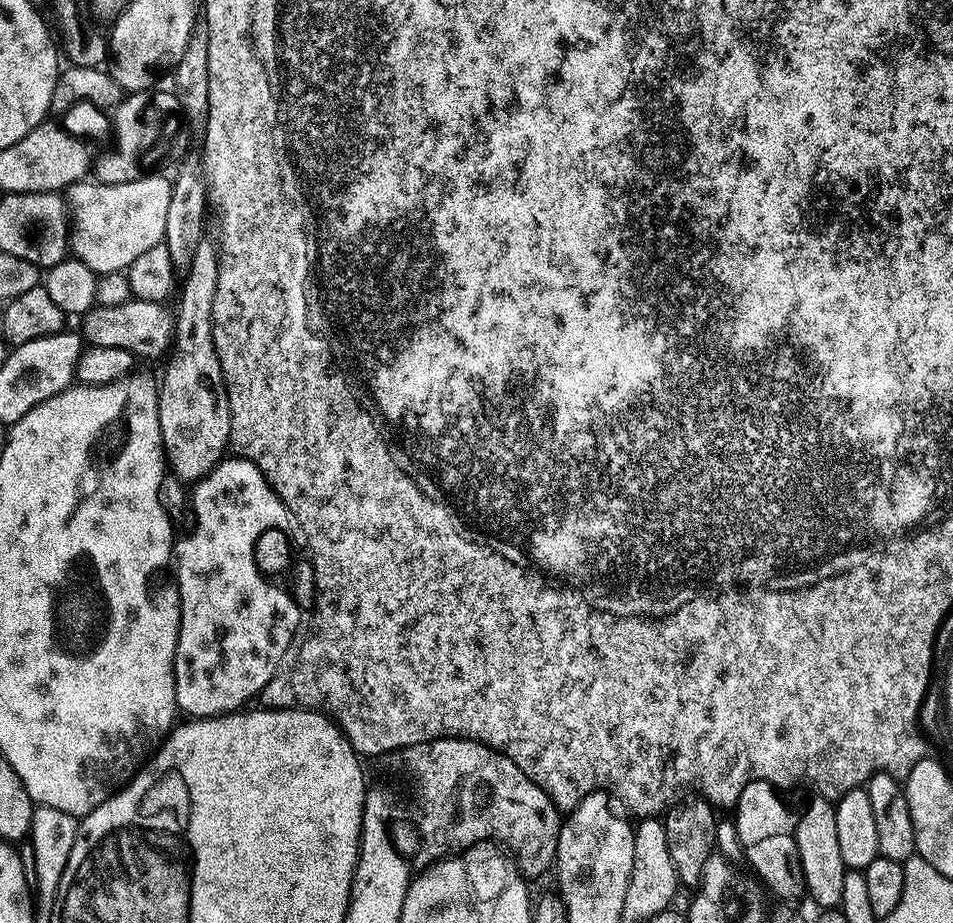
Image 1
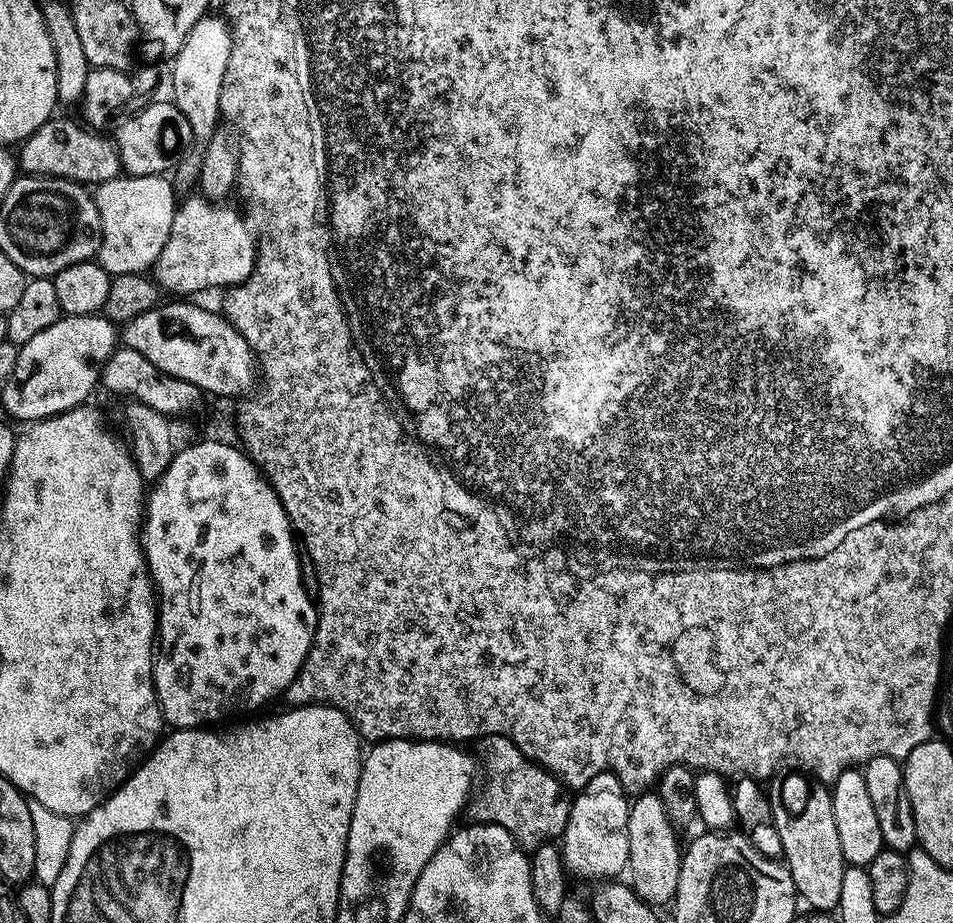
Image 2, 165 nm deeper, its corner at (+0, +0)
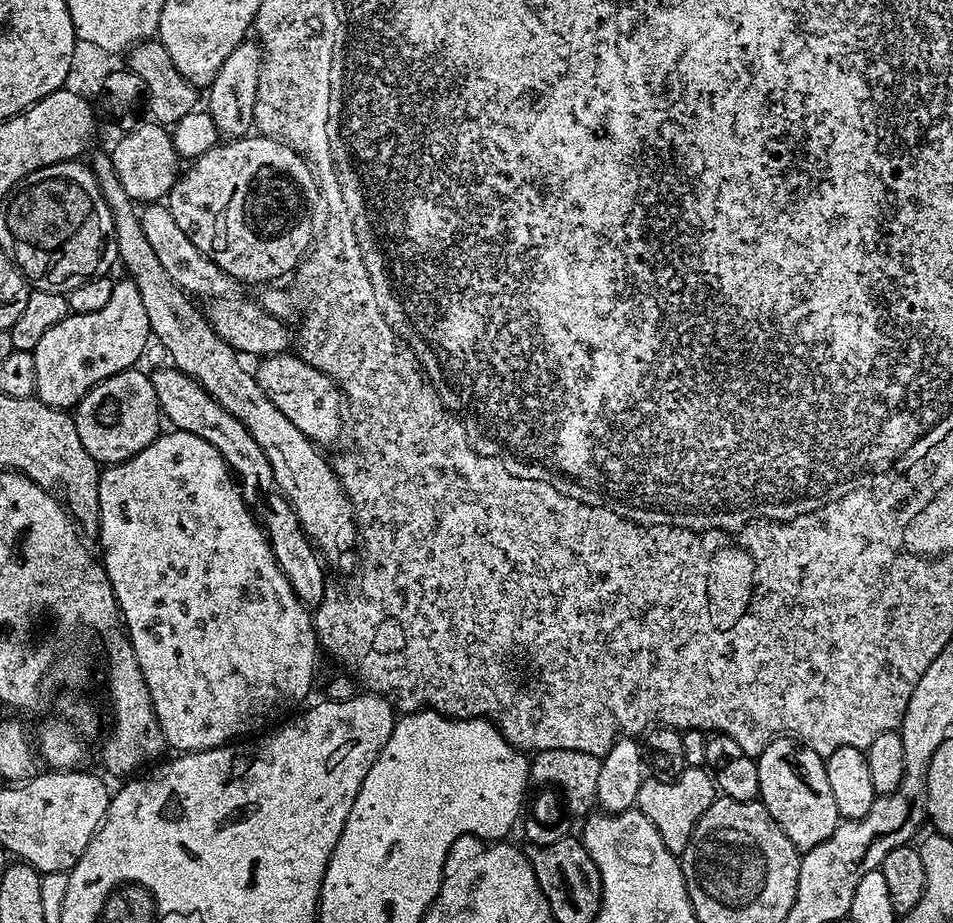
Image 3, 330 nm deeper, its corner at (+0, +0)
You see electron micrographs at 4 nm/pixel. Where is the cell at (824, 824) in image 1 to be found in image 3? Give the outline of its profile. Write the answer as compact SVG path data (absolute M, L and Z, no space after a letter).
M787 736L771 740L756 760L760 787L758 799L797 850L807 850L826 842L842 819L838 806L834 806L834 794L830 791L830 778L826 778L824 761L825 757L813 748Z

